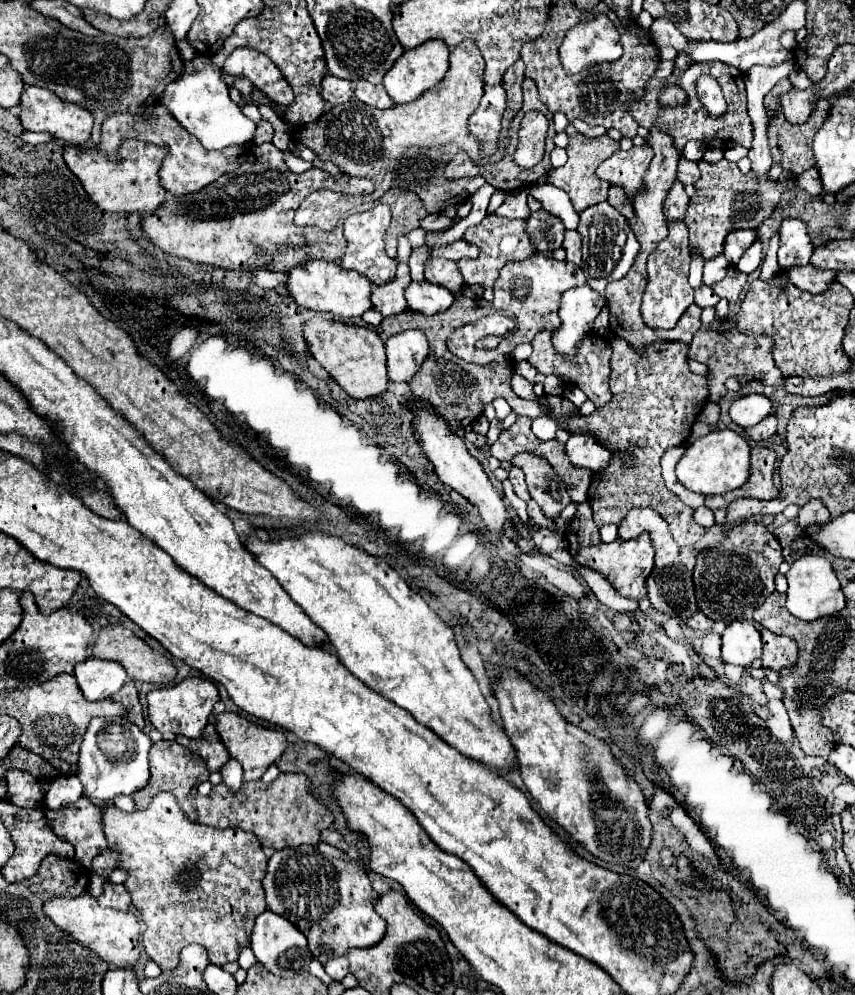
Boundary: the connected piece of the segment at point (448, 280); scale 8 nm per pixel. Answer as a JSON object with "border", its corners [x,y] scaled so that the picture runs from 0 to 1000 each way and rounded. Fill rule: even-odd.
{"border":[[[502,259],[497,263],[497,279],[506,285],[520,287],[525,293],[535,293],[542,289],[542,277],[535,269],[532,263],[520,261],[520,259]]]}

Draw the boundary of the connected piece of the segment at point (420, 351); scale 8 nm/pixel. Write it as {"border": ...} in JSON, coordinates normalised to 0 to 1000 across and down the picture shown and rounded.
{"border":[[[474,332],[453,340],[455,384],[478,384],[502,356],[499,340],[492,332]]]}

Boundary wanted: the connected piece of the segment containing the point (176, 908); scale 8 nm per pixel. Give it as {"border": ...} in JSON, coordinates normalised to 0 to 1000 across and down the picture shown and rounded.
{"border":[[[198,796],[184,798],[172,816],[158,814],[149,818],[135,810],[123,810],[118,814],[127,852],[139,856],[139,872],[151,876],[146,892],[153,898],[156,911],[165,917],[165,923],[172,929],[167,949],[174,963],[179,963],[188,975],[202,975],[209,969],[212,955],[230,947],[242,953],[249,969],[261,971],[265,967],[275,967],[280,953],[291,947],[298,923],[312,915],[310,894],[305,890],[312,862],[301,840],[282,836],[282,832],[258,834],[223,826]]]}

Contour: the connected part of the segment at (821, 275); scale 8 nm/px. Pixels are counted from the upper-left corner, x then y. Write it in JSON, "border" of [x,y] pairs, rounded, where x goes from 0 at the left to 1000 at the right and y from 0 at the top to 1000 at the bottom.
{"border":[[[946,265],[946,267],[927,267],[927,269],[920,269],[920,279],[935,291],[956,295],[956,293],[965,293],[965,289],[970,289],[970,285],[977,279],[977,273],[958,271],[958,269],[951,269]]]}

